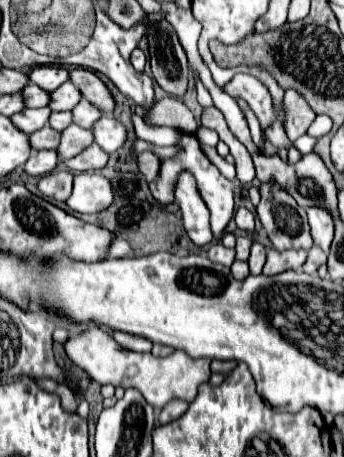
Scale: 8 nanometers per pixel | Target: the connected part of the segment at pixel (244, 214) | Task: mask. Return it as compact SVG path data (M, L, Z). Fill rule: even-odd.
M238 208L234 214L234 220L240 230L254 230L254 214L248 208Z

